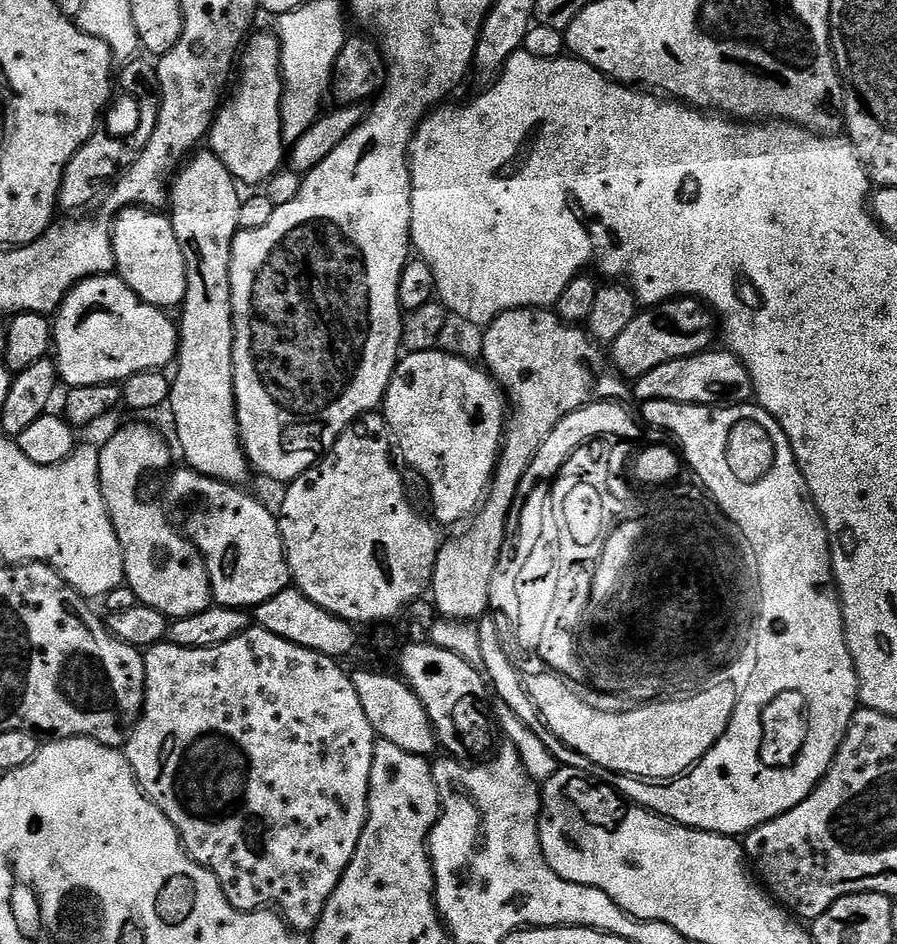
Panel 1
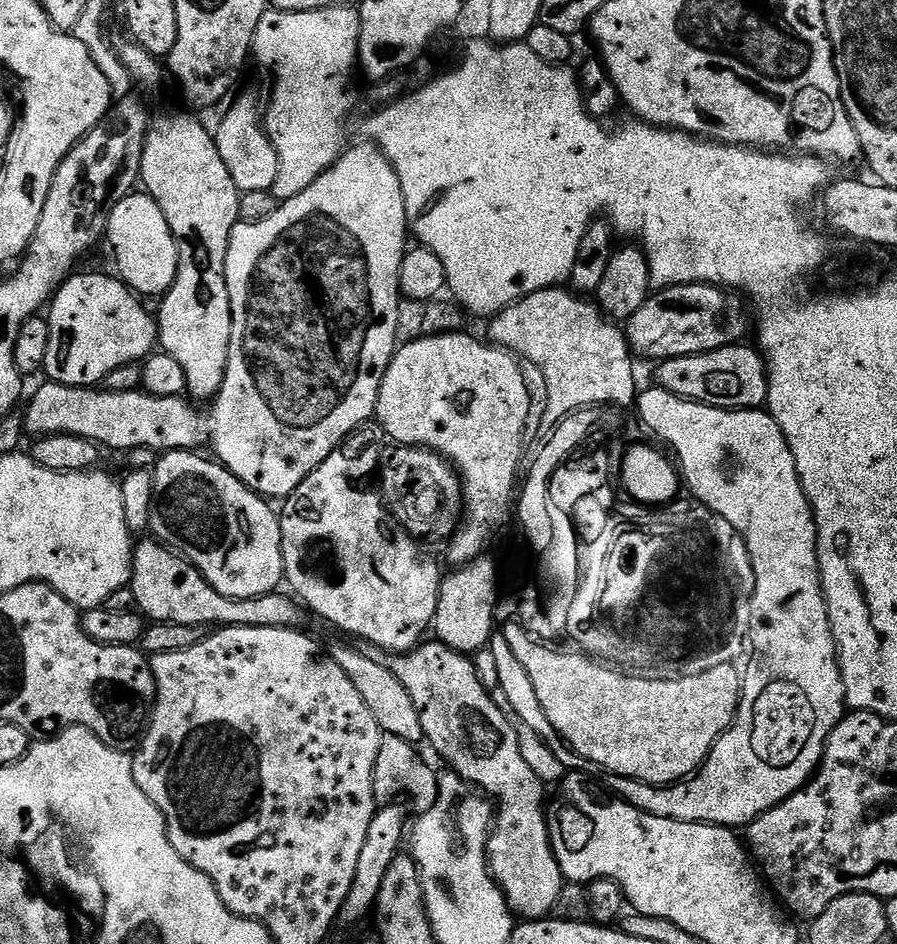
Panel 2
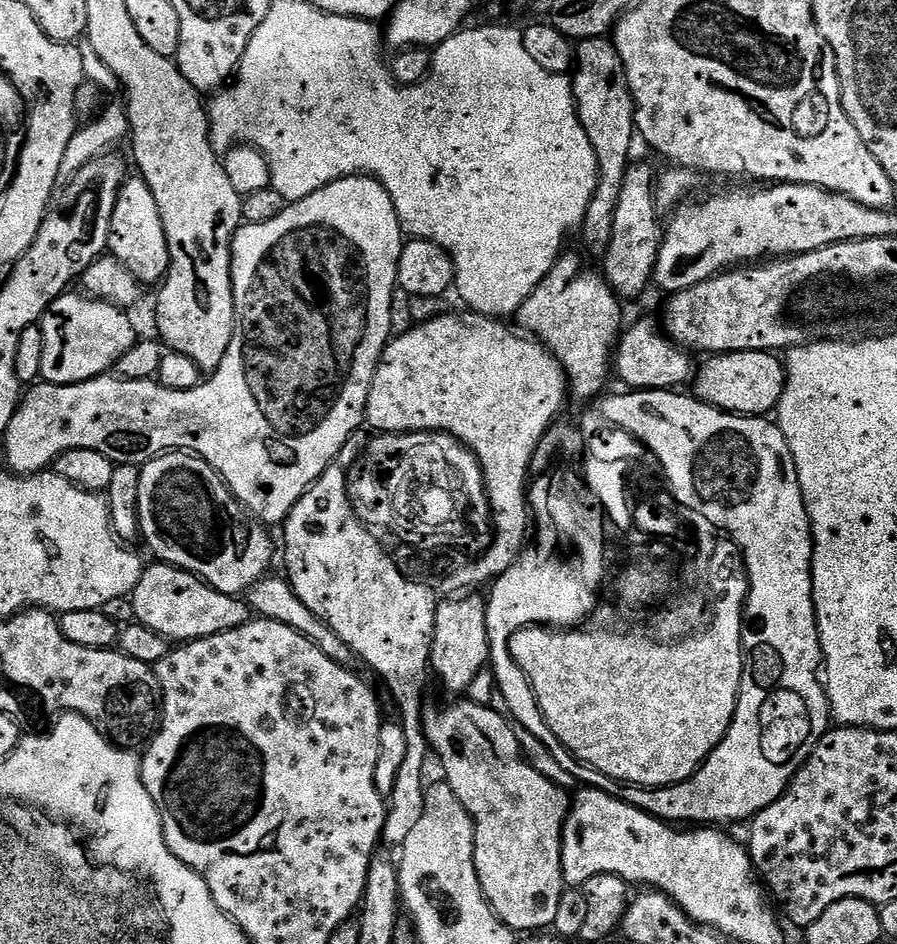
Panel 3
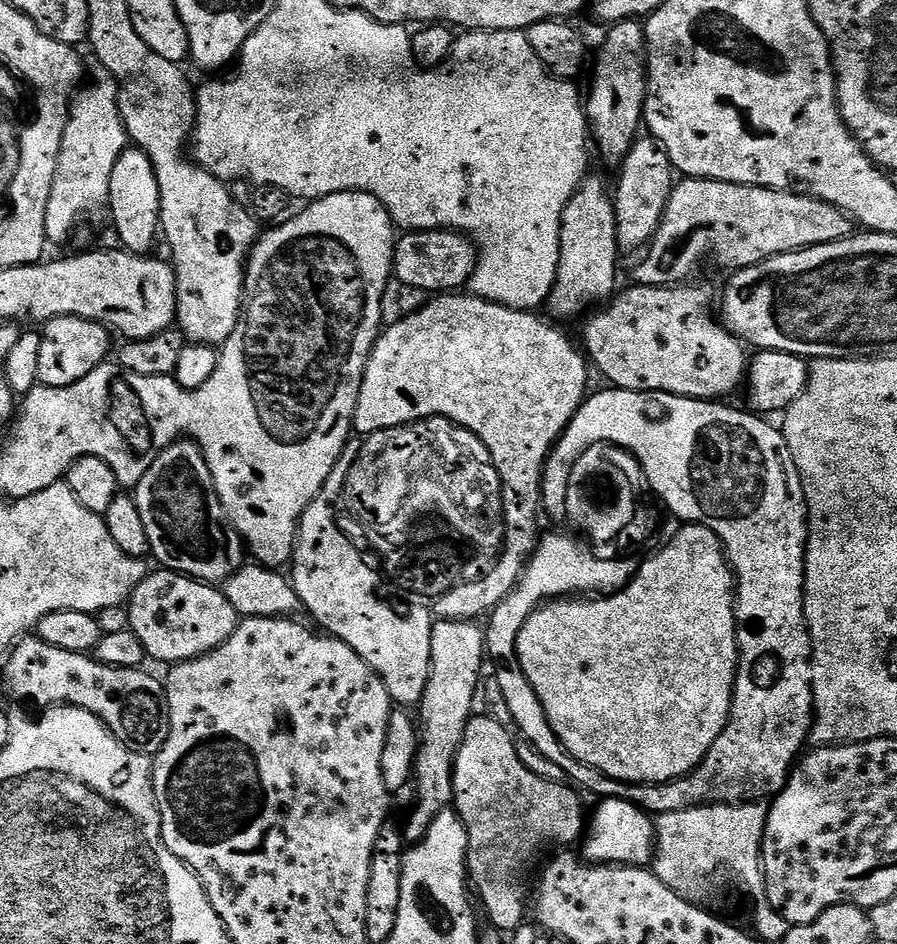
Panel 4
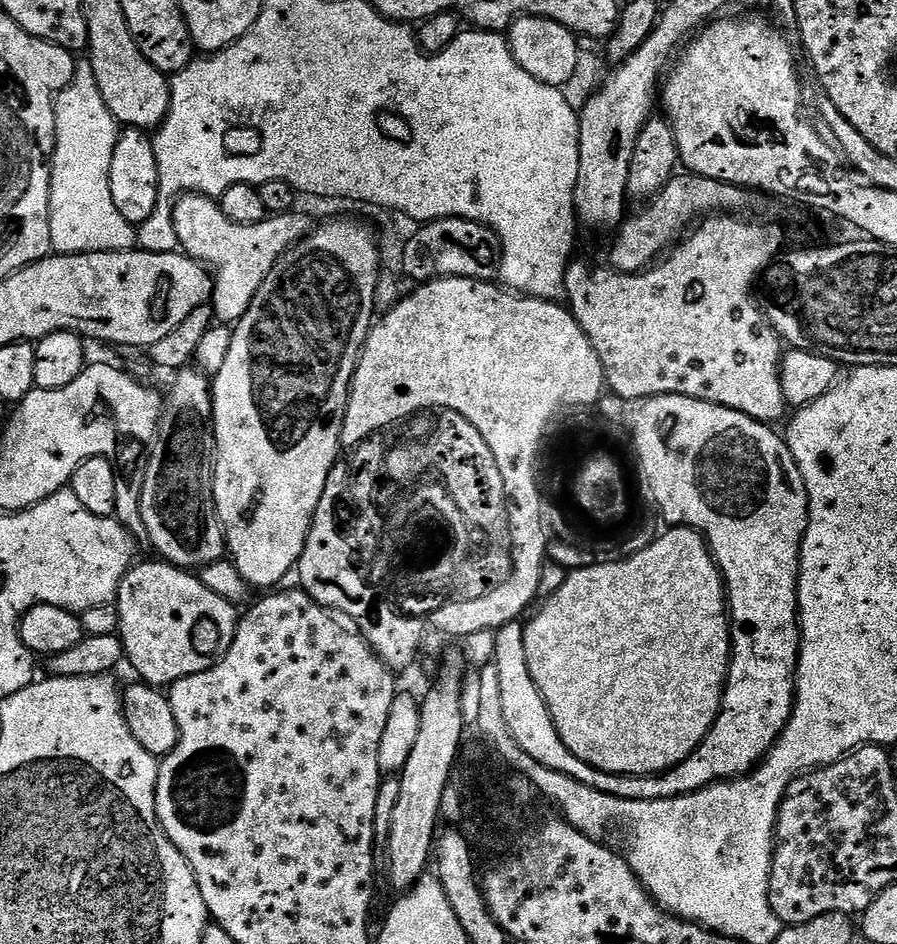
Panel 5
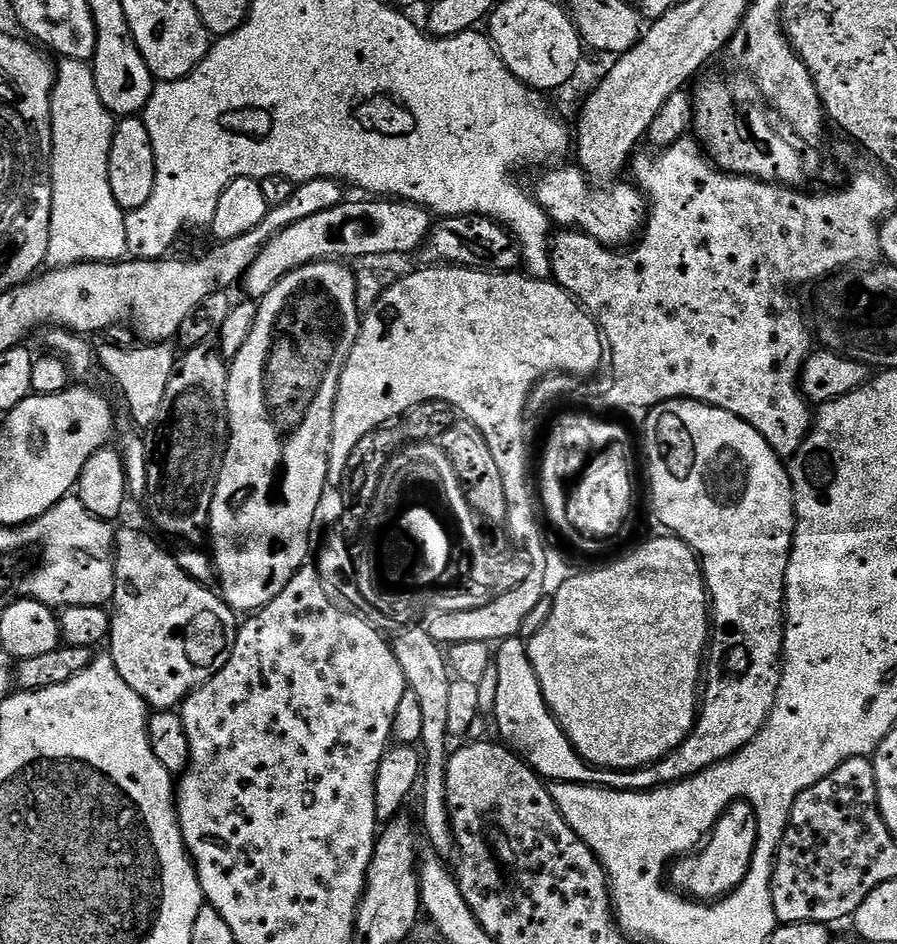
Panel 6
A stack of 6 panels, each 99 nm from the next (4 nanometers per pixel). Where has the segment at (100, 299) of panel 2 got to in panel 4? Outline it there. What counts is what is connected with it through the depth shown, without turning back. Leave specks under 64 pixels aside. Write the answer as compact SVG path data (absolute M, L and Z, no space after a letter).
M56 316L43 325L38 354L39 383L45 388L65 388L90 374L109 359L113 337L96 320L77 316Z

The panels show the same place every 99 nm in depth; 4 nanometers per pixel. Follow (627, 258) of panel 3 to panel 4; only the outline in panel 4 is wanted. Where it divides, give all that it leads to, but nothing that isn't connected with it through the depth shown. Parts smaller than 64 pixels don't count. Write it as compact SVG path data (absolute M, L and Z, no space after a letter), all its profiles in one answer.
M640 138L633 144L630 154L626 154L620 174L620 181L614 184L616 242L621 253L639 253L652 243L652 237L662 222L674 187L674 169L666 150L658 141Z

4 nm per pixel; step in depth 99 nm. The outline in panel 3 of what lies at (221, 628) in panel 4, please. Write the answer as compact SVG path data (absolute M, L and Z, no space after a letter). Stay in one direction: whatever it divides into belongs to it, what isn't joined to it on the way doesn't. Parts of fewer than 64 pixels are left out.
M152 562L145 567L130 599L137 621L170 642L191 642L229 632L250 619L250 609L243 599L223 596L194 573L163 562Z

